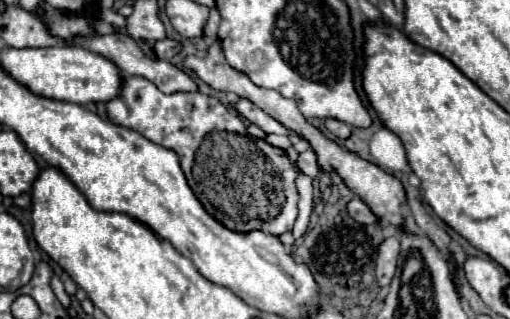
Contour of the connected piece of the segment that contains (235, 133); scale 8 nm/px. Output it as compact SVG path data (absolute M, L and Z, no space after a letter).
M123 77L123 87L119 95L105 103L107 117L111 123L129 127L149 141L173 149L179 155L183 173L195 191L203 207L225 227L235 231L261 229L271 235L281 235L291 231L297 219L299 193L295 189L297 169L289 161L283 149L269 145L263 139L253 139L247 135L247 127L237 113L231 113L217 99L203 93L161 93L149 79L143 77Z

